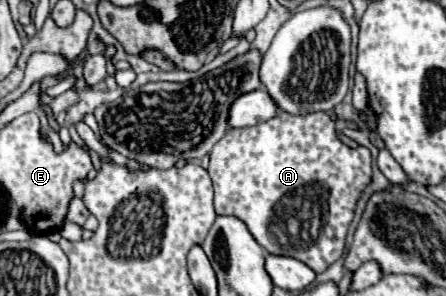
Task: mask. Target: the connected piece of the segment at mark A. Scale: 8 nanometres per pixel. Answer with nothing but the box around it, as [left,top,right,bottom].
[208,112,372,272]

